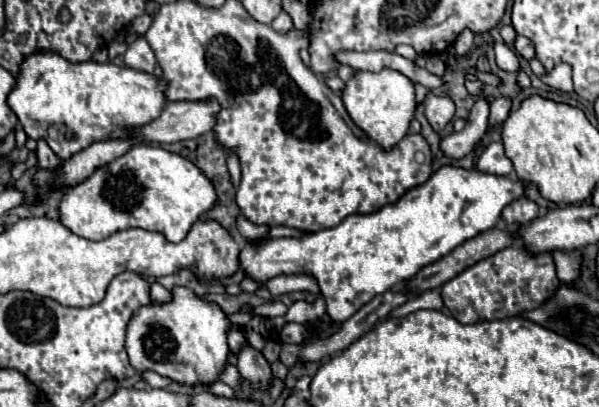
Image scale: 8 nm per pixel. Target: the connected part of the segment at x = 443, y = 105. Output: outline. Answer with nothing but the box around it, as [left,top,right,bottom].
[424,93,454,133]

